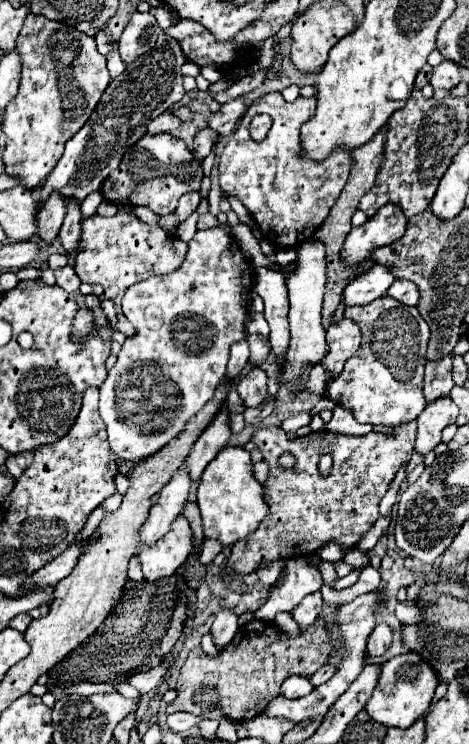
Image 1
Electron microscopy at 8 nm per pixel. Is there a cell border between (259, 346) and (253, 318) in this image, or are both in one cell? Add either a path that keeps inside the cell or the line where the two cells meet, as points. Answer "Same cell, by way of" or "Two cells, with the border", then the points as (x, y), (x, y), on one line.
Two cells, with the border (247, 335), (256, 333), (260, 334), (260, 336), (263, 336), (264, 338), (269, 338)

